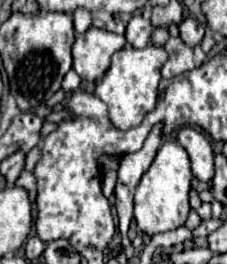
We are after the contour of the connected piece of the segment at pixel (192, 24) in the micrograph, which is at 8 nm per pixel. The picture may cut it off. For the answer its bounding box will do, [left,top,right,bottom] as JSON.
[179,16,205,46]

